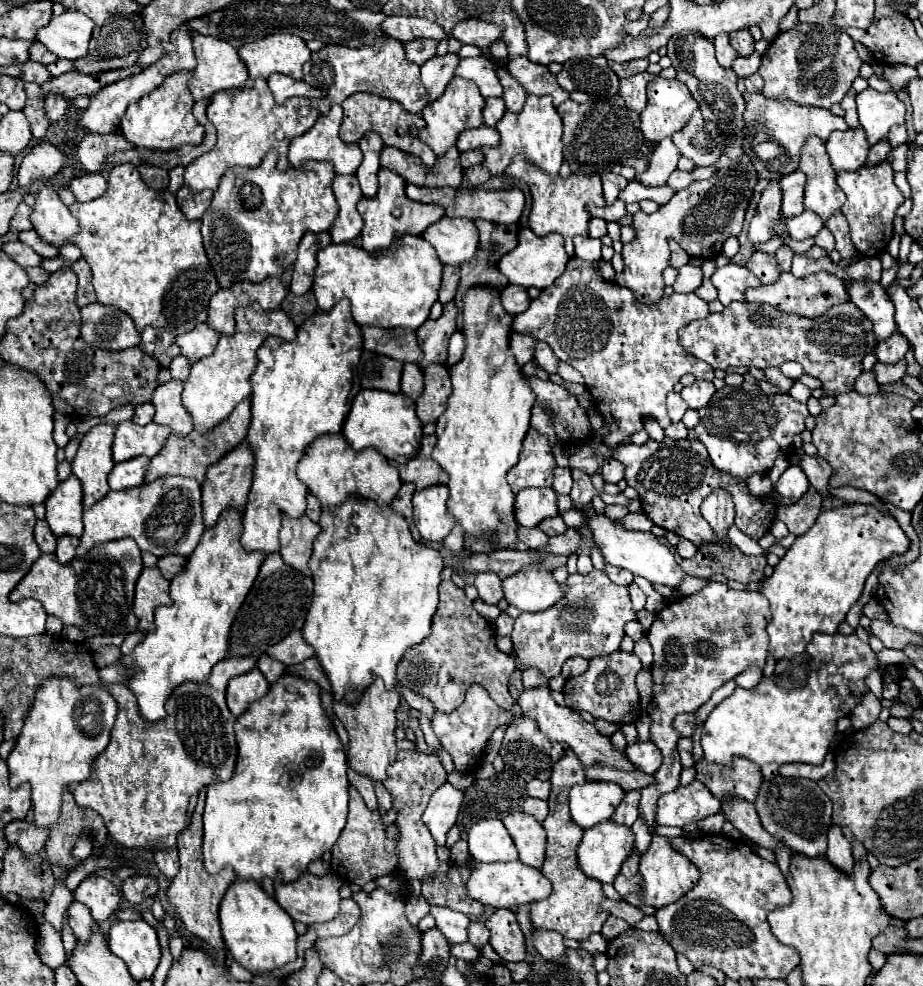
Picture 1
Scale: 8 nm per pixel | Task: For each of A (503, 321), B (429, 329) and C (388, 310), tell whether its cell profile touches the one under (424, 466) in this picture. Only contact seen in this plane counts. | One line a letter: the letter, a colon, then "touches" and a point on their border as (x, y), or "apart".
A: touches (437, 462)
B: apart
C: apart

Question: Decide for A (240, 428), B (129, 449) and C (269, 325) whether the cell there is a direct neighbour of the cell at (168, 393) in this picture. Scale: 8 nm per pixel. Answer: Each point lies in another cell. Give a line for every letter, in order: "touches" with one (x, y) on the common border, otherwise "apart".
A: touches (181, 435)
B: touches (163, 424)
C: touches (185, 407)

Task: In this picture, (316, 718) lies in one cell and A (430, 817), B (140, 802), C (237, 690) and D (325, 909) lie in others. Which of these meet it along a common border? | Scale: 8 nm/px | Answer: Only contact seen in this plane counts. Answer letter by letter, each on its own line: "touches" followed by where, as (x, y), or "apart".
A: apart
B: touches (235, 758)
C: touches (254, 701)
D: touches (289, 880)

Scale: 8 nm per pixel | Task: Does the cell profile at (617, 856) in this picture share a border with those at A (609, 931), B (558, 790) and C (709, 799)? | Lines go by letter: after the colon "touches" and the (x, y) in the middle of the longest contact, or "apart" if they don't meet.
A: apart
B: touches (579, 864)
C: apart

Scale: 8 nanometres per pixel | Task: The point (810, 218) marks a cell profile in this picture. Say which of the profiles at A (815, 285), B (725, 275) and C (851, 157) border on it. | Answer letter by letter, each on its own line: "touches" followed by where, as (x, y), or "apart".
A: apart
B: apart
C: apart

